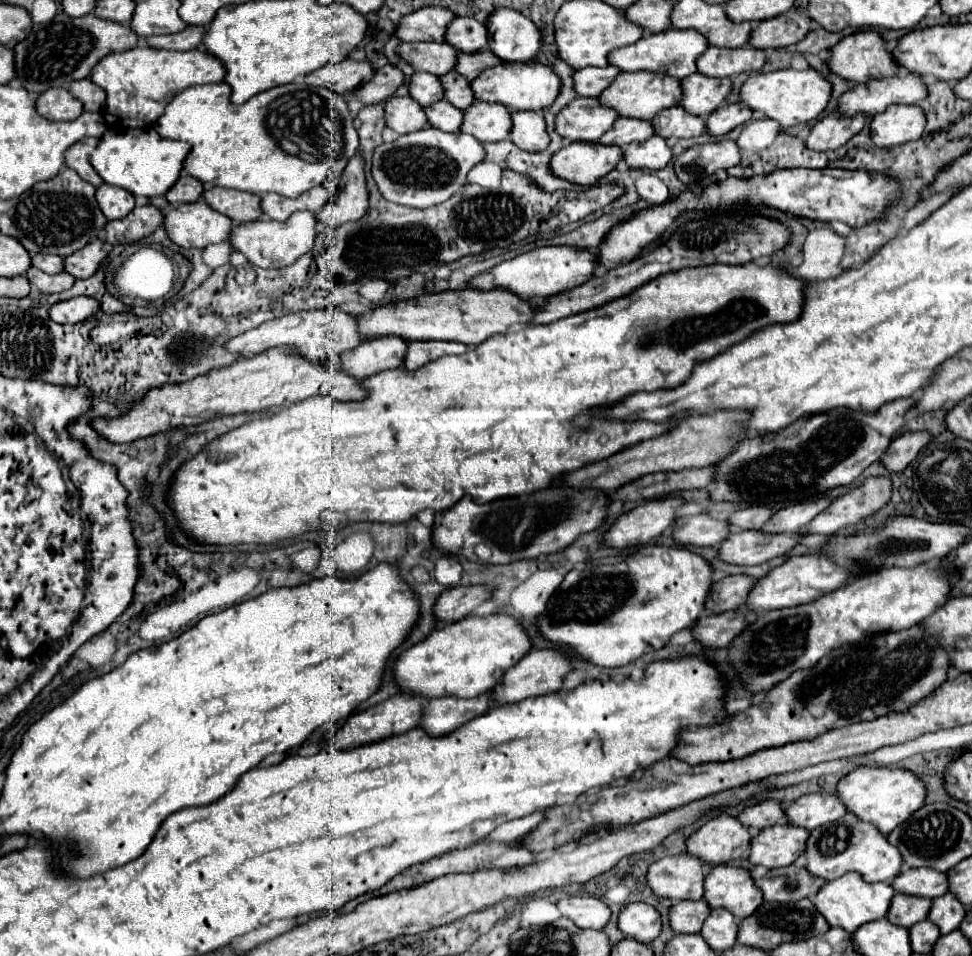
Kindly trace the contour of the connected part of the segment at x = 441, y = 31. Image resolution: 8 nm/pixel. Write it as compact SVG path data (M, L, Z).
M440 5L422 7L406 17L402 17L402 23L396 29L396 37L402 41L434 41L442 43L446 41L446 29L452 23L456 15Z

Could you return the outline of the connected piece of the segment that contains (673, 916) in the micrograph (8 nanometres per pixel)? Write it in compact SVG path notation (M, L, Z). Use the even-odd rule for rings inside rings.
M678 901L670 907L670 925L676 933L698 933L710 915L710 905L700 901Z

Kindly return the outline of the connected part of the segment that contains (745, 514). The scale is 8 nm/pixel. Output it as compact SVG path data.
M748 507L732 513L728 517L728 523L738 529L760 529L766 519L770 519L772 511L768 507Z

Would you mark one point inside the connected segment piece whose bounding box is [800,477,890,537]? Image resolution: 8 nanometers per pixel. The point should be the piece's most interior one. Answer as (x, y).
(874, 492)

